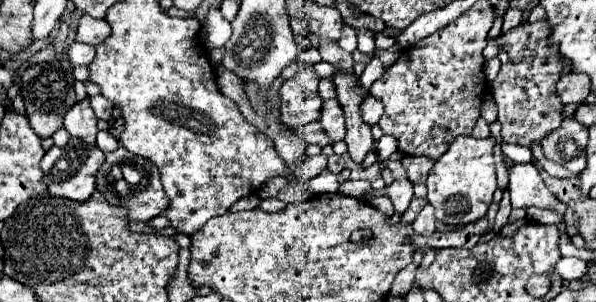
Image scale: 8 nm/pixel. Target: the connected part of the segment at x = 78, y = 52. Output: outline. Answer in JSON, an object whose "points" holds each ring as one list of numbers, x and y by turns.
{"points":[[72,43,68,49,68,59,74,67,78,65,90,65,94,59,94,47,92,45,84,45,84,43]]}

